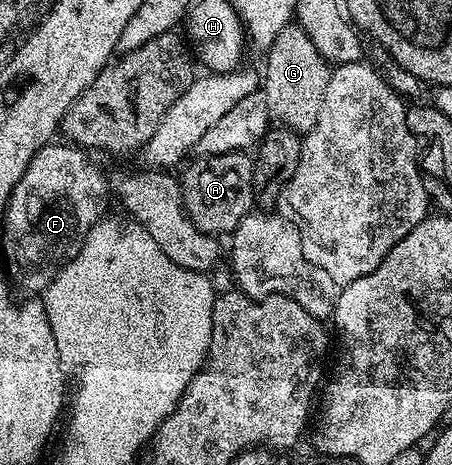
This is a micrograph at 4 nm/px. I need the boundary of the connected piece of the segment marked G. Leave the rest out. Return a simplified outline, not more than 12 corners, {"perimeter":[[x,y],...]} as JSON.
{"perimeter":[[294,22],[265,49],[271,121],[320,118],[331,65]]}

